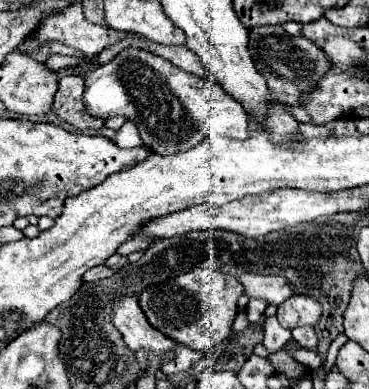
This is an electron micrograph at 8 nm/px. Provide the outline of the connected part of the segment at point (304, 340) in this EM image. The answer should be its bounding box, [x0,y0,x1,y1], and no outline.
[292,326,318,352]

